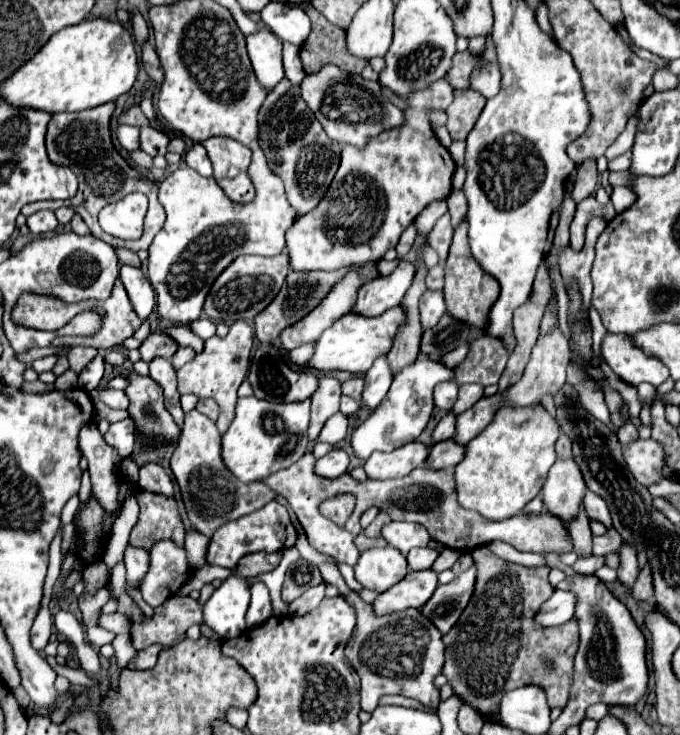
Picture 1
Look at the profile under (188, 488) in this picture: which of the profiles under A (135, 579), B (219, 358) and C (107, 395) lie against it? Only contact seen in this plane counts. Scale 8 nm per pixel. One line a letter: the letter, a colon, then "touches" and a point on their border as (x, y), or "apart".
A: apart
B: touches (217, 429)
C: apart

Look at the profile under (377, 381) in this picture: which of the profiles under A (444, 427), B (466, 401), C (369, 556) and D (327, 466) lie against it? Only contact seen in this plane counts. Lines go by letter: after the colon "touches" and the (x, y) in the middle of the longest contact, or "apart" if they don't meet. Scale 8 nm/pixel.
A: apart
B: apart
C: apart
D: apart

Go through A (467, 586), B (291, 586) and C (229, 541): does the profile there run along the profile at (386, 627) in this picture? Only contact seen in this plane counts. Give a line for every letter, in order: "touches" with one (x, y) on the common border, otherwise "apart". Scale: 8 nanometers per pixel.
A: touches (431, 621)
B: touches (315, 566)
C: touches (290, 518)

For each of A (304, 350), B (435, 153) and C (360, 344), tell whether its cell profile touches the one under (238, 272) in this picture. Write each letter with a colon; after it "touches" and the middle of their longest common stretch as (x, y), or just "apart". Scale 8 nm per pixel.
A: apart
B: touches (288, 261)
C: apart

